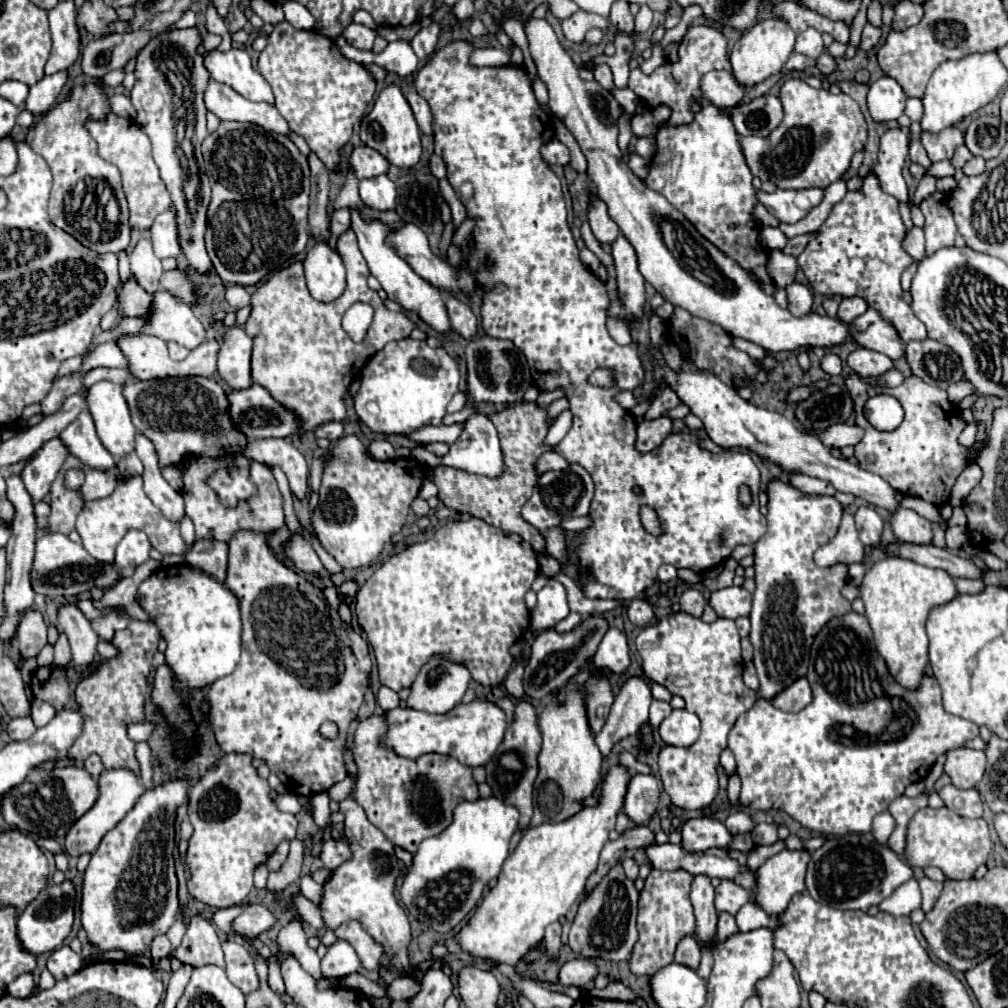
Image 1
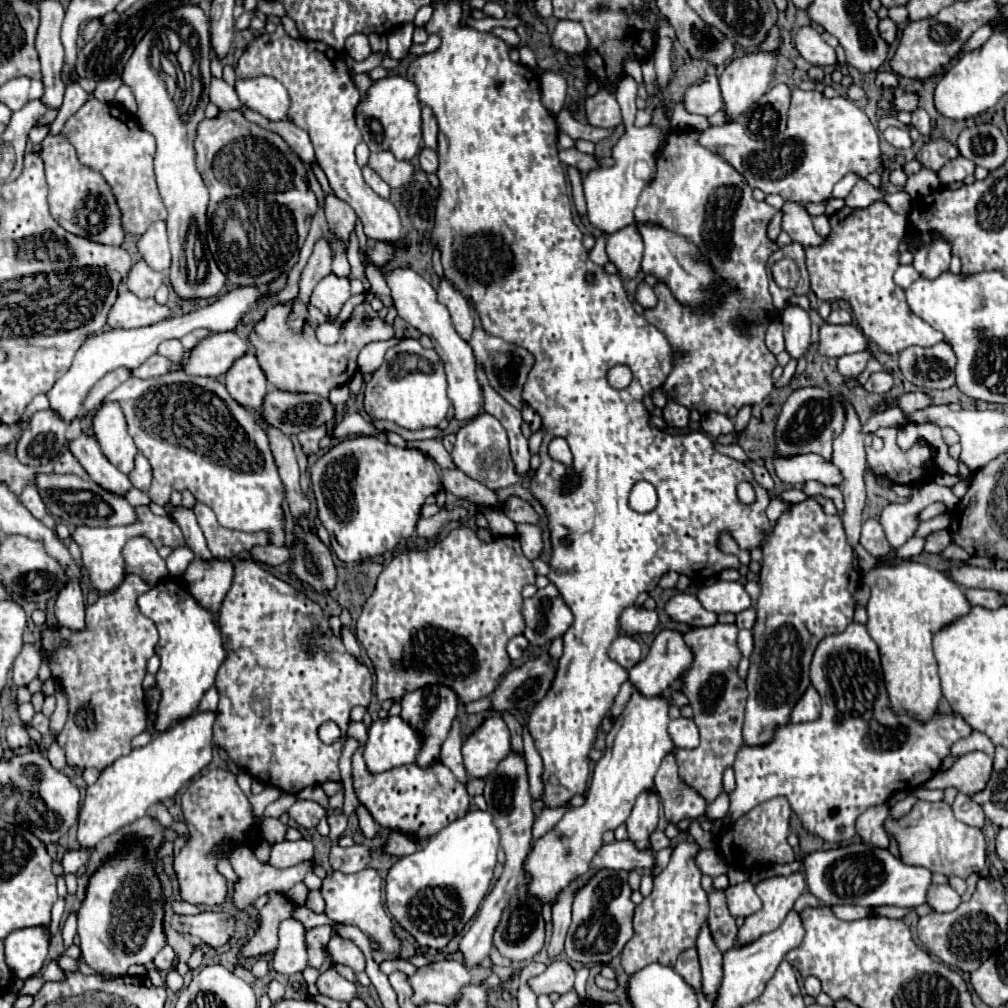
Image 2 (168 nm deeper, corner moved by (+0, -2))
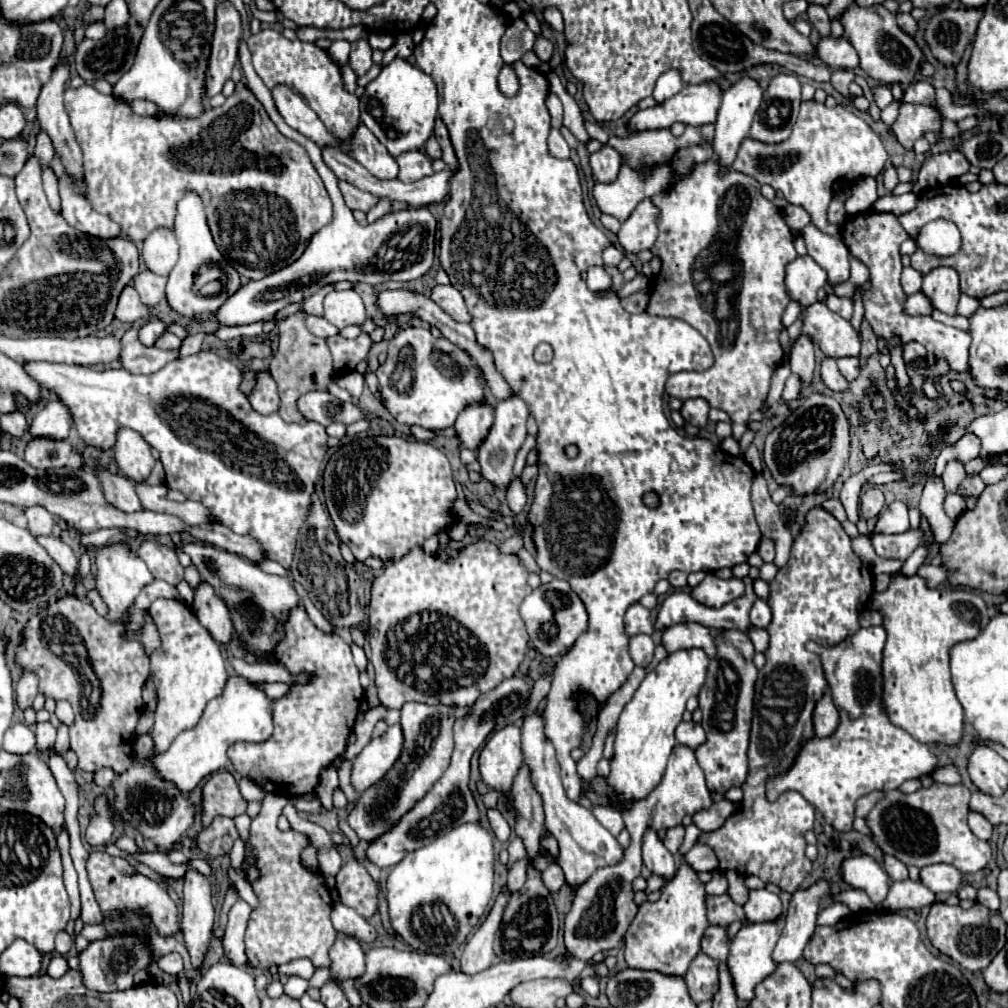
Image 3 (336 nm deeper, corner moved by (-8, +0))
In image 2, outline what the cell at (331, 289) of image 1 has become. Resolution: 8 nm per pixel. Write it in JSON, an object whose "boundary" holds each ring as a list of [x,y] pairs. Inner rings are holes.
{"boundary":[[[330,273],[326,279],[322,279],[314,287],[310,303],[316,309],[320,309],[328,317],[328,321],[332,323],[334,317],[338,317],[340,309],[344,307],[344,303],[348,299],[350,299],[350,281],[348,279],[340,279],[340,277]]]}

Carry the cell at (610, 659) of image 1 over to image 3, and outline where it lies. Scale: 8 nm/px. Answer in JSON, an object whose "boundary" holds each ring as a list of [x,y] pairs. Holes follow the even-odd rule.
{"boundary":[[[632,635],[628,643],[628,651],[630,651],[634,665],[646,667],[654,657],[654,643],[650,635]]]}

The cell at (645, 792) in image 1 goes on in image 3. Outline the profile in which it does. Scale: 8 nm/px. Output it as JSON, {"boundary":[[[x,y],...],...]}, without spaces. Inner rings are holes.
{"boundary":[[[652,827],[646,829],[642,837],[642,857],[644,857],[644,865],[654,875],[662,875],[664,879],[668,879],[672,877],[672,873],[676,873],[676,863],[672,853],[664,847],[664,843],[660,841],[658,833]]]}

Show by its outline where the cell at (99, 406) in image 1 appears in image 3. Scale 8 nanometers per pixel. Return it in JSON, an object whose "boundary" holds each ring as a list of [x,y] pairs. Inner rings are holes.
{"boundary":[[[126,427],[118,429],[116,443],[112,449],[120,471],[126,477],[132,477],[134,481],[144,481],[156,463],[150,445],[144,441],[144,437]]]}

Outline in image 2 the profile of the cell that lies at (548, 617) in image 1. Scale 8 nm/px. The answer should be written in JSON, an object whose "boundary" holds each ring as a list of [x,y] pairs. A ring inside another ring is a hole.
{"boundary":[[[554,583],[538,589],[534,597],[524,599],[522,617],[526,623],[524,637],[534,647],[548,647],[552,639],[562,637],[574,621],[570,607]]]}

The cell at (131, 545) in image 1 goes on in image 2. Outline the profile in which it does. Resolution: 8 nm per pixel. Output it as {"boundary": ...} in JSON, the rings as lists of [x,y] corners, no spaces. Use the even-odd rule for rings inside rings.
{"boundary":[[[132,537],[124,547],[124,561],[128,573],[140,575],[152,587],[164,579],[168,579],[166,561],[158,555],[156,547],[148,537]]]}

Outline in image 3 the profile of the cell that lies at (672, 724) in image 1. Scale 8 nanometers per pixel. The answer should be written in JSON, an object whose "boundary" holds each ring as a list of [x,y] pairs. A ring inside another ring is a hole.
{"boundary":[[[680,723],[676,727],[676,739],[680,745],[686,745],[690,749],[696,749],[698,745],[702,745],[706,741],[706,735],[704,735],[704,729],[700,723]]]}

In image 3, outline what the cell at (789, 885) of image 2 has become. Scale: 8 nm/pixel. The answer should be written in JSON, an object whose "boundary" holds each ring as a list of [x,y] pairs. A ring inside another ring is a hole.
{"boundary":[[[782,891],[780,895],[780,901],[782,901],[782,915],[774,921],[764,921],[764,923],[748,923],[744,925],[736,937],[732,939],[732,945],[730,945],[730,957],[726,959],[728,967],[730,967],[730,973],[732,973],[732,979],[734,979],[734,985],[736,985],[736,993],[740,999],[752,999],[752,993],[754,993],[754,987],[764,979],[768,977],[768,973],[772,973],[776,969],[776,963],[772,961],[772,949],[776,945],[776,941],[780,939],[780,933],[784,929],[784,921],[786,921],[786,911],[788,911],[788,905],[790,905],[790,899],[792,899],[792,893],[786,893]]]}

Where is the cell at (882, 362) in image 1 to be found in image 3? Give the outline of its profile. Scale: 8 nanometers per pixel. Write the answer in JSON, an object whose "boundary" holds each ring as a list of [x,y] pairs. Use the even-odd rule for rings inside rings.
{"boundary":[[[842,357],[842,359],[836,359],[836,363],[848,383],[852,383],[860,375],[860,359],[858,357]]]}

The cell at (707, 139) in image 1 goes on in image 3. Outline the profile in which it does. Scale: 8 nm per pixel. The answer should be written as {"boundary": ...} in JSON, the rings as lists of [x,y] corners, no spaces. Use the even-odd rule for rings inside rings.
{"boundary":[[[716,159],[694,165],[684,177],[678,177],[668,193],[652,197],[658,207],[658,239],[650,249],[660,261],[662,271],[654,277],[654,291],[650,295],[648,313],[658,317],[676,317],[700,331],[714,353],[714,365],[704,373],[672,375],[666,381],[666,393],[682,401],[702,397],[710,407],[722,409],[730,415],[734,425],[734,439],[746,431],[746,421],[752,411],[758,411],[770,391],[770,379],[782,363],[782,349],[778,335],[782,331],[782,313],[790,303],[784,291],[784,267],[798,253],[794,251],[792,233],[782,217],[782,211],[762,197],[760,183],[738,171],[722,171]]]}

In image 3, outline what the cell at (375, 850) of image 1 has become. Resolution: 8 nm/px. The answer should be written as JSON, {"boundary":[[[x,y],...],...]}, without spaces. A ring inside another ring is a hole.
{"boundary":[[[350,859],[338,871],[336,889],[340,895],[340,903],[352,907],[360,917],[370,919],[378,911],[380,885],[356,859]]]}

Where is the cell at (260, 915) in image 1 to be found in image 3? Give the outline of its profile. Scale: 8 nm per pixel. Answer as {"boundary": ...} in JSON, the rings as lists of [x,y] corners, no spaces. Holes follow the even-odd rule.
{"boundary":[[[92,851],[88,857],[88,879],[92,883],[94,895],[100,903],[100,909],[114,915],[116,911],[130,909],[130,911],[142,911],[152,917],[152,923],[158,927],[160,935],[176,935],[180,933],[180,913],[178,905],[172,901],[166,889],[162,889],[156,881],[144,877],[138,873],[128,861],[120,857],[112,857],[106,851]]]}

